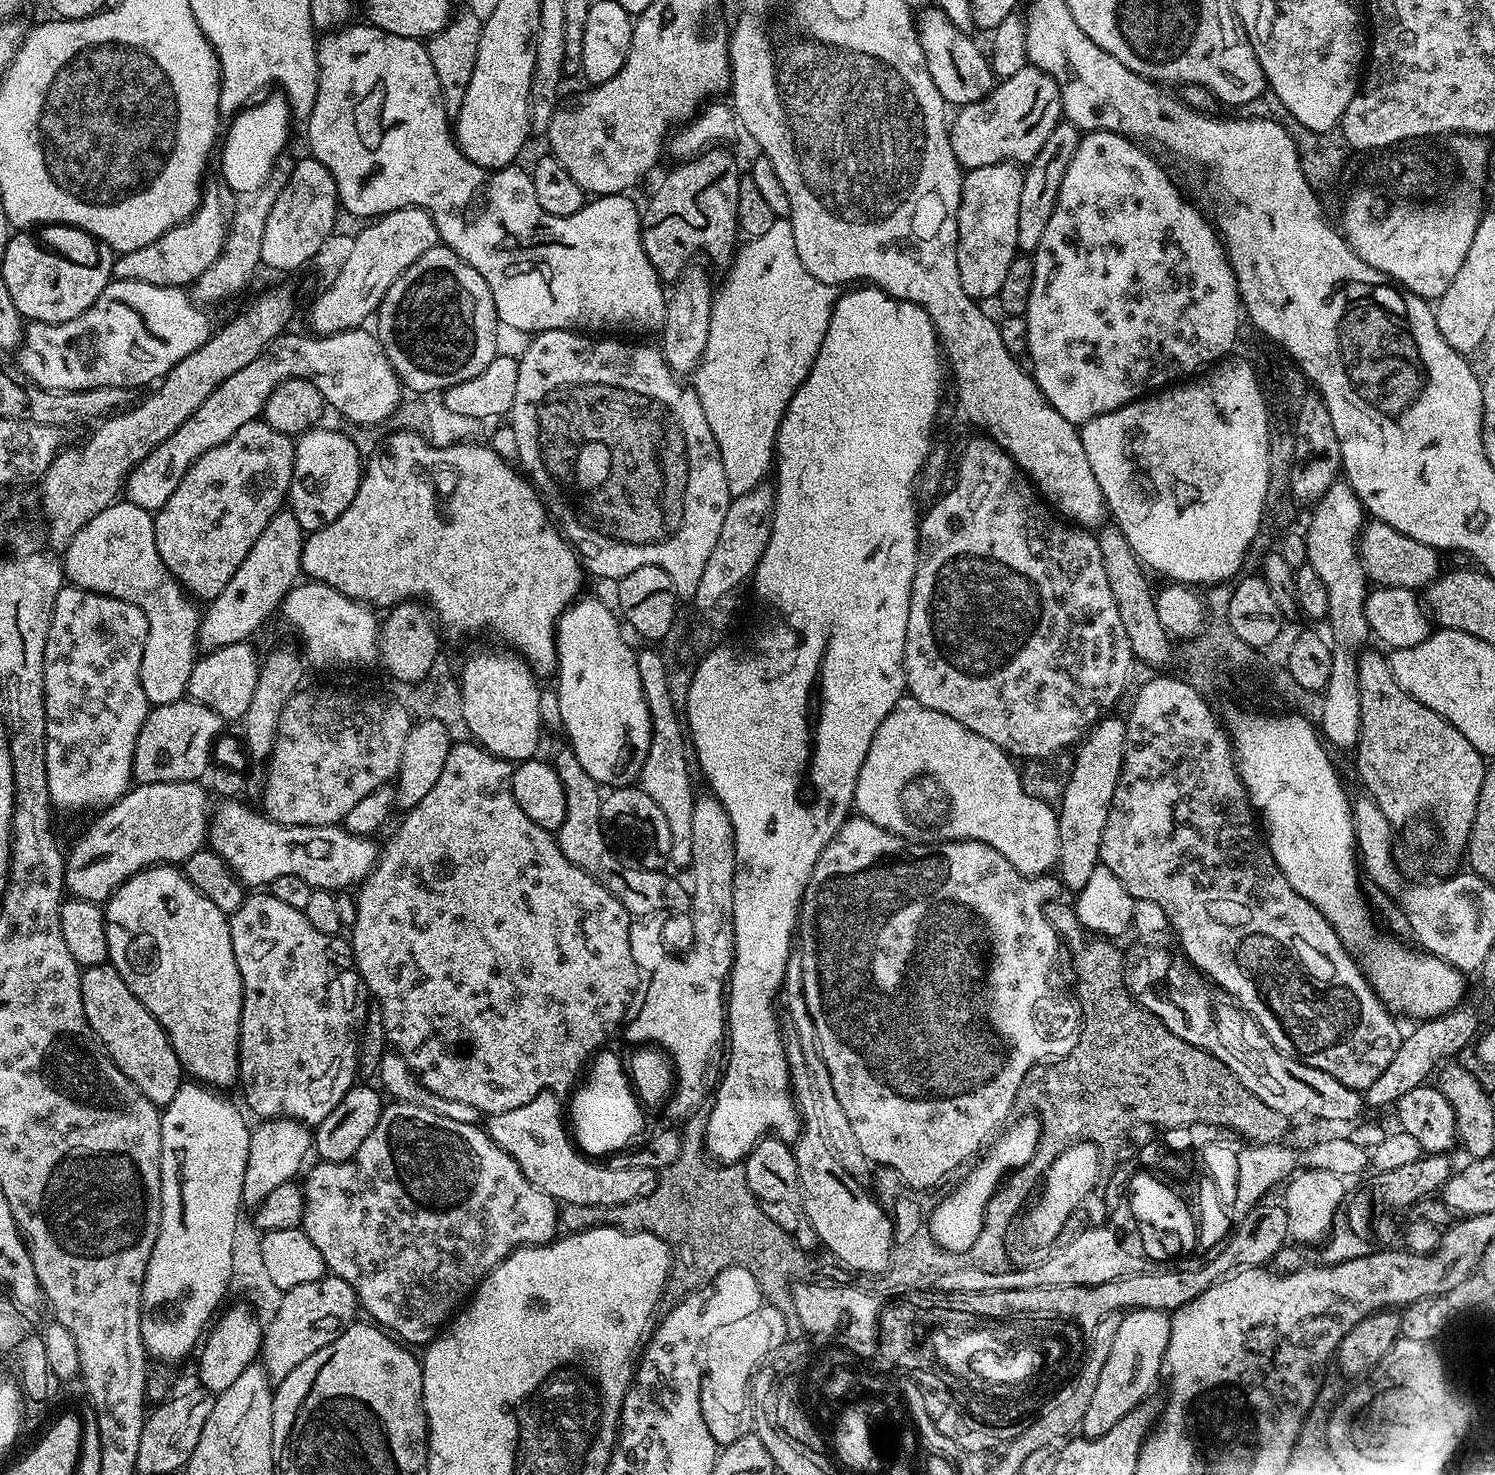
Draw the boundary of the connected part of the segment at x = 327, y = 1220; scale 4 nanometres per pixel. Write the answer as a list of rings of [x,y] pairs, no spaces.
[[[397,1102],[385,1103],[380,1112],[378,1126],[370,1130],[366,1142],[346,1162],[316,1162],[312,1169],[307,1169],[302,1180],[304,1189],[304,1233],[318,1246],[322,1254],[324,1267],[331,1275],[350,1282],[359,1307],[369,1312],[371,1319],[379,1327],[387,1330],[393,1337],[399,1338],[405,1345],[420,1344],[427,1346],[436,1339],[438,1333],[453,1319],[454,1313],[471,1297],[472,1293],[506,1257],[516,1249],[534,1244],[547,1244],[558,1232],[558,1204],[550,1194],[543,1192],[534,1182],[522,1174],[518,1162],[506,1154],[490,1139],[483,1127],[466,1122],[454,1122],[434,1111],[416,1104]]]

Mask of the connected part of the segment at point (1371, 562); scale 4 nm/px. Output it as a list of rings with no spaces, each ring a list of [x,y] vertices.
[[[1369,519],[1361,528],[1358,551],[1365,576],[1376,586],[1424,590],[1442,572],[1441,553],[1437,549],[1414,542],[1414,538],[1386,526],[1381,520]]]

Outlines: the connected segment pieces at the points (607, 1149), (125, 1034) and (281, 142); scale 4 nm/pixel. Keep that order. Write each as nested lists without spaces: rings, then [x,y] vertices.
[[[603,1048],[594,1055],[584,1084],[582,1082],[573,1091],[575,1094],[568,1105],[573,1141],[590,1158],[615,1155],[627,1149],[634,1142],[632,1140],[644,1130],[645,1109],[633,1090],[623,1059],[621,1062],[619,1056],[610,1049]]]
[[[111,962],[83,969],[80,989],[82,1010],[86,1010],[86,1018],[94,1034],[118,1070],[122,1070],[122,1074],[126,1074],[126,1078],[130,1078],[150,1102],[157,1106],[169,1104],[180,1089],[182,1069],[178,1054],[174,1054],[174,1046],[170,1046],[164,1027],[154,1018],[154,1014],[150,1014],[150,1010],[146,1010],[146,1006],[134,998],[130,986],[126,986],[122,974],[118,974]]]
[[[272,92],[260,101],[237,112],[229,121],[226,138],[220,151],[220,172],[225,184],[238,194],[255,195],[269,178],[276,161],[285,153],[286,142],[292,126],[288,100],[283,93]]]

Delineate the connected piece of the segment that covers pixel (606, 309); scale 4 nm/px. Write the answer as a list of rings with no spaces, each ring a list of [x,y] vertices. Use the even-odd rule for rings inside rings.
[[[367,22],[349,23],[347,26],[339,29],[329,31],[327,34],[319,37],[316,45],[316,61],[318,62],[318,98],[314,102],[314,110],[310,114],[310,118],[306,121],[306,128],[308,128],[308,144],[312,147],[311,155],[318,162],[322,162],[322,166],[326,166],[326,170],[330,170],[330,174],[336,183],[336,194],[338,197],[338,204],[341,209],[344,208],[352,216],[368,216],[364,218],[375,218],[377,216],[384,216],[387,212],[393,212],[399,208],[425,208],[430,214],[430,218],[434,218],[434,226],[440,235],[440,244],[445,248],[454,250],[454,254],[458,254],[458,258],[462,258],[468,264],[474,266],[474,270],[478,270],[482,274],[482,278],[486,278],[486,286],[490,286],[490,290],[496,295],[494,306],[496,307],[497,321],[502,322],[508,328],[529,328],[529,333],[535,334],[538,332],[549,332],[550,330],[558,330],[559,328],[567,328],[575,330],[581,334],[612,334],[615,328],[621,328],[624,332],[656,332],[659,333],[664,327],[664,309],[666,307],[666,288],[660,279],[660,275],[654,270],[652,263],[646,258],[644,247],[640,241],[640,218],[641,213],[636,212],[636,204],[631,200],[631,195],[617,194],[615,196],[598,196],[589,199],[585,204],[579,208],[574,214],[569,216],[555,216],[554,214],[546,214],[546,210],[542,210],[542,206],[538,206],[538,198],[534,198],[534,186],[530,183],[529,177],[524,176],[504,176],[508,174],[482,174],[481,169],[472,165],[460,153],[459,148],[456,147],[453,129],[450,127],[450,113],[444,108],[444,99],[442,98],[442,90],[438,86],[438,74],[434,74],[434,62],[430,62],[430,54],[427,47],[421,41],[414,38],[398,38],[398,34],[386,34],[386,30],[378,30],[373,24]]]

